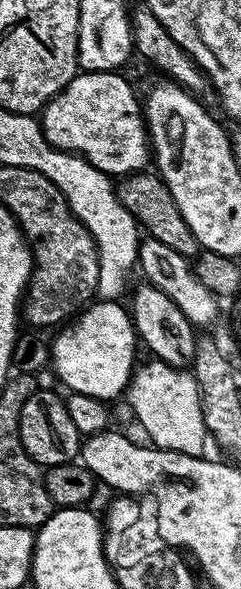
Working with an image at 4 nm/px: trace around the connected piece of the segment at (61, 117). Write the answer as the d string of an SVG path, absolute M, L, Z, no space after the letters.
M119 71L80 72L41 110L43 134L54 149L63 149L67 153L78 153L79 156L86 157L90 165L115 179L122 179L130 173L146 170L149 165L149 142L147 126L143 120L141 97L135 94L134 87L122 77L123 75Z

